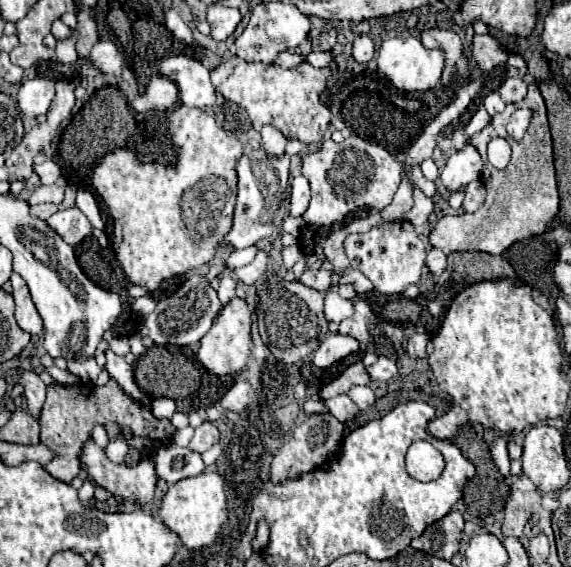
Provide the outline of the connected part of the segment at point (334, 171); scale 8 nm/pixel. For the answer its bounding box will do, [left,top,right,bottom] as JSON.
[303,135,402,225]

